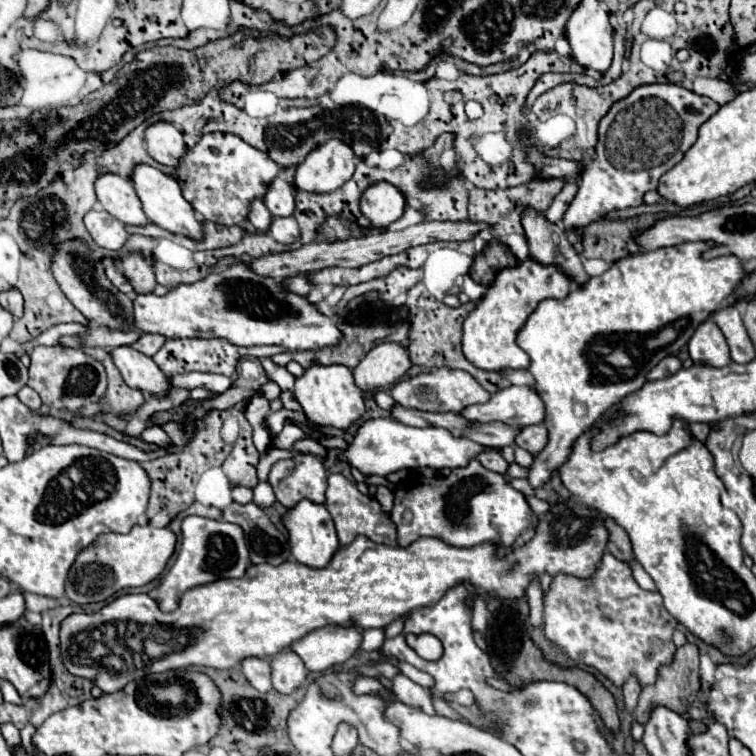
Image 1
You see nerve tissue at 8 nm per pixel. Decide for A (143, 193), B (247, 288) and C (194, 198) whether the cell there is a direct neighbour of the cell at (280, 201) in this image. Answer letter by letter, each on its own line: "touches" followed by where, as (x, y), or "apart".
A: apart
B: apart
C: touches (270, 183)

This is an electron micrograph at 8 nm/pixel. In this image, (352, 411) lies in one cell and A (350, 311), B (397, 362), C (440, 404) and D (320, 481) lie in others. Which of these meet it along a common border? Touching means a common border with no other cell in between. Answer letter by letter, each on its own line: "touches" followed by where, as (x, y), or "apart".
A: touches (329, 364)
B: touches (357, 384)
C: apart
D: apart

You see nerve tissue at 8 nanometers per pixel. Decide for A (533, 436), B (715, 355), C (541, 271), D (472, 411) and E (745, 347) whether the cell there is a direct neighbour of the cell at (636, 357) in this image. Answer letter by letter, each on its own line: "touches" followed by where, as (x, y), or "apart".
A: touches (547, 440)
B: touches (696, 328)
C: touches (526, 321)
D: touches (542, 401)
E: touches (716, 310)

